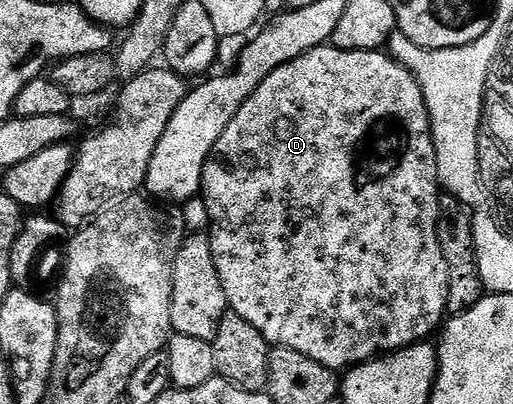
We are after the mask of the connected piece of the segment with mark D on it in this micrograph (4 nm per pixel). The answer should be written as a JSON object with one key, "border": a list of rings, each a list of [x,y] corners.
{"border":[[[326,44],[317,46],[311,52],[275,68],[275,72],[271,72],[271,76],[267,76],[267,80],[263,80],[263,84],[259,84],[259,88],[255,88],[253,95],[241,105],[239,112],[235,112],[235,120],[231,120],[223,136],[219,136],[201,177],[200,197],[205,198],[205,214],[209,217],[207,233],[211,240],[211,252],[215,256],[215,268],[219,272],[219,280],[223,280],[223,292],[227,292],[230,311],[243,316],[247,324],[252,324],[259,332],[263,332],[270,347],[282,346],[291,348],[295,352],[303,352],[303,356],[311,356],[311,360],[319,360],[319,364],[338,372],[344,372],[350,366],[360,366],[363,362],[370,362],[372,358],[399,350],[403,346],[414,346],[417,342],[426,341],[430,336],[438,333],[439,327],[447,318],[447,292],[449,291],[447,260],[443,260],[443,248],[439,248],[439,236],[437,235],[442,193],[443,187],[437,180],[437,153],[433,143],[433,126],[429,122],[429,109],[425,106],[425,97],[421,91],[420,82],[406,66],[400,66],[388,53],[381,50],[341,50],[335,45]]]}

